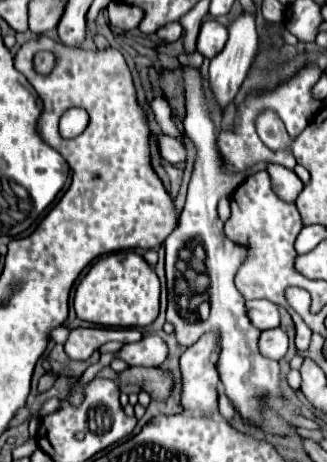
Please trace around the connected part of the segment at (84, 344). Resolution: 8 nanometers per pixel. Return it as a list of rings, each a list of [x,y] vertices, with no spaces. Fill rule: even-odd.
[[[76,328],[70,332],[64,350],[70,360],[88,360],[92,352],[110,340],[128,344],[140,338],[142,332],[136,328]]]

